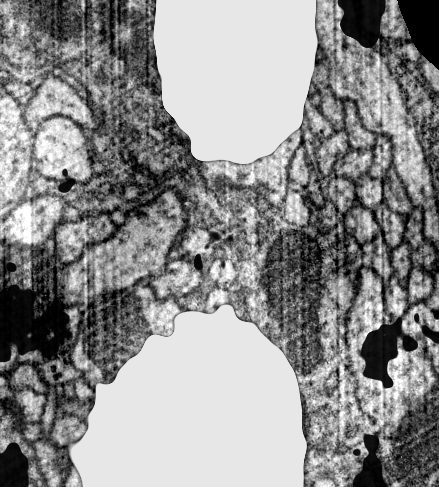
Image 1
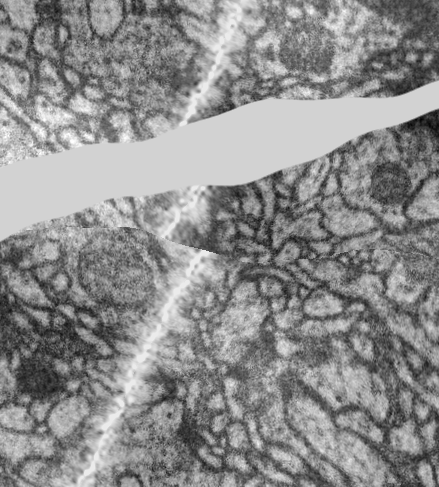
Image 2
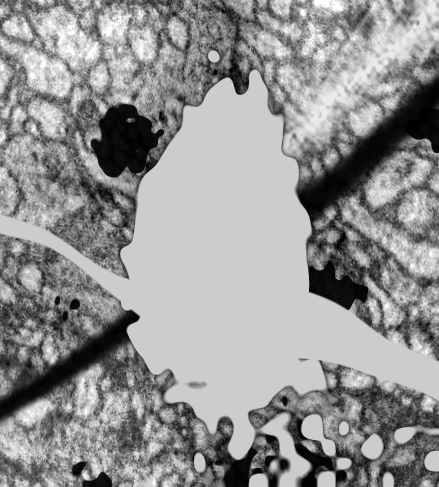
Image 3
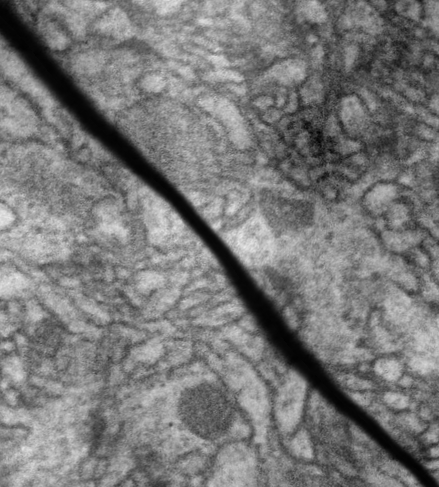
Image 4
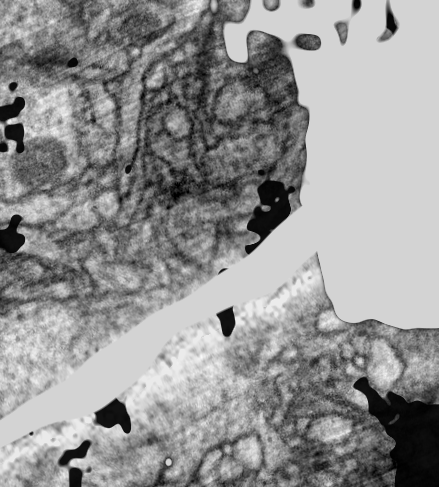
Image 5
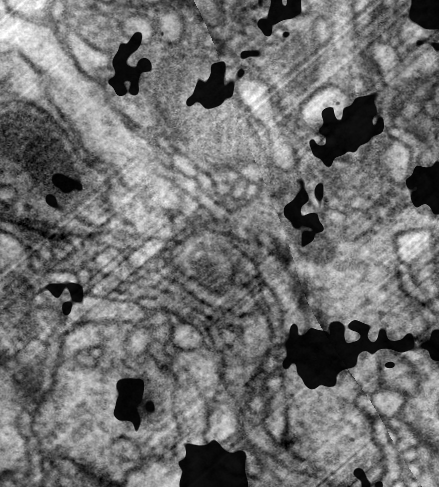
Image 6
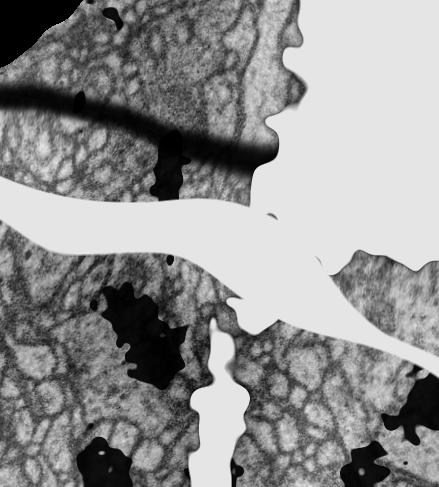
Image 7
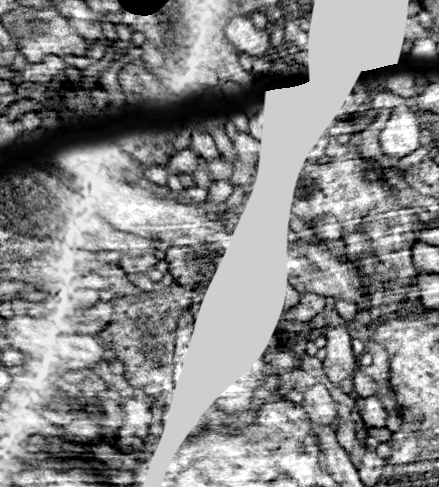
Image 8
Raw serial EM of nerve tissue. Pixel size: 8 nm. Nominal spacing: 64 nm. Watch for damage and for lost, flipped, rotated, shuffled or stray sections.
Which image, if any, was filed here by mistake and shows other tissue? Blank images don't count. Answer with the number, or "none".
1

